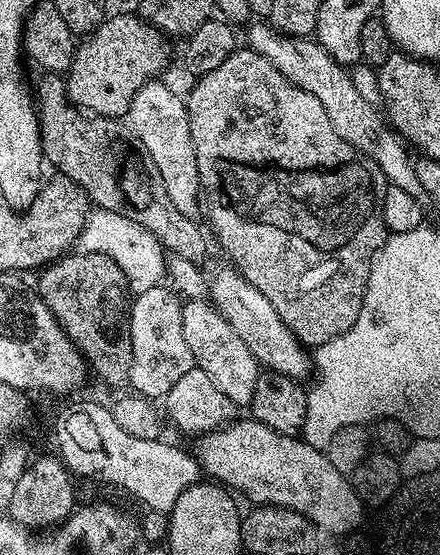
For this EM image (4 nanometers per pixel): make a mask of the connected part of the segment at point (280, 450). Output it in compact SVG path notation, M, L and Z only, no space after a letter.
M250 418L232 419L214 432L205 432L198 437L199 440L193 447L193 455L200 469L207 472L212 481L226 486L232 493L240 492L248 496L255 506L274 506L276 508L288 508L294 512L300 512L306 520L311 521L316 528L327 532L351 532L363 520L365 505L359 499L355 489L351 487L351 481L343 476L329 462L329 458L320 449L314 448L306 440L298 435L286 436L261 422Z

